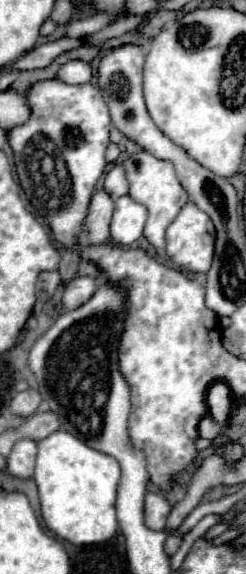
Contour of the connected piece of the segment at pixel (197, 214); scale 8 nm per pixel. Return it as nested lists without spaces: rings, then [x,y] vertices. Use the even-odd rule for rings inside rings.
[[[188,201],[178,217],[166,229],[166,255],[182,269],[192,273],[206,273],[212,265],[212,251],[216,245],[216,227],[212,227],[212,219],[204,211],[200,211],[192,201]]]

